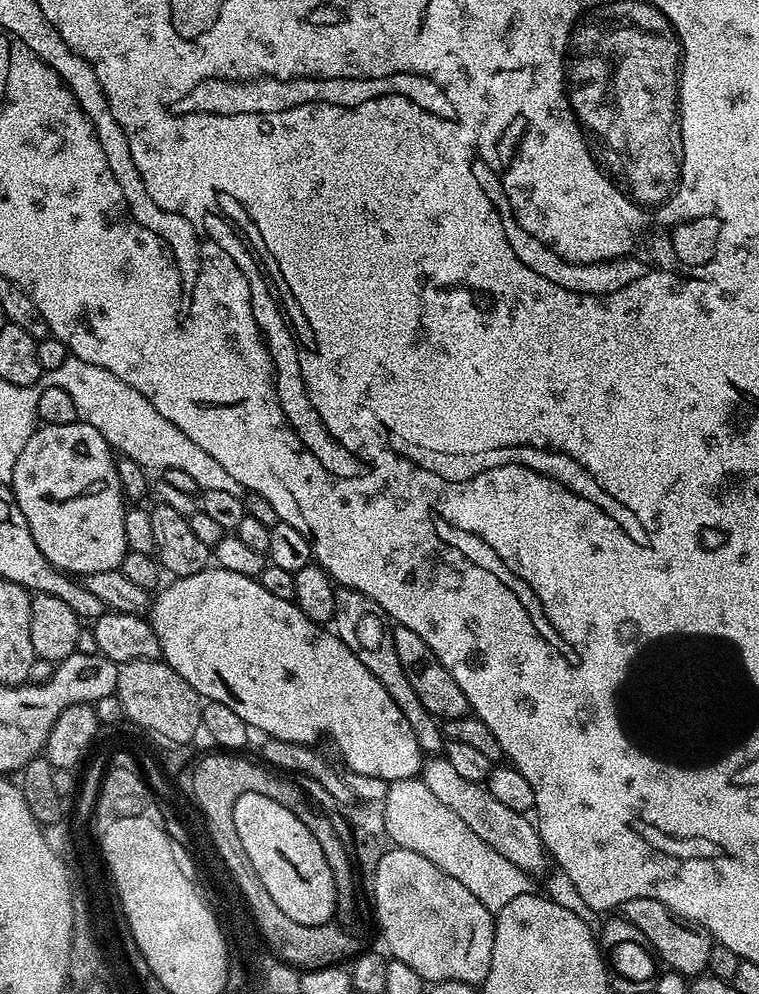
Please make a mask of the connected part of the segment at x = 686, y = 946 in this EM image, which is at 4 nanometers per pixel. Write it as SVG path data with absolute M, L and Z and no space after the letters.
M630 898L622 905L622 915L632 926L637 927L638 934L646 938L648 948L657 957L660 955L671 971L681 972L689 978L708 972L710 950L714 941L710 933L698 922L670 910L670 906L654 898Z

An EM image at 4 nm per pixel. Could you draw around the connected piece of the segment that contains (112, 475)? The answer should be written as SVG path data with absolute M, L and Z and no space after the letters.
M77 422L67 424L66 426L45 424L37 427L31 438L26 442L26 446L22 446L22 454L18 454L18 462L14 466L14 474L12 475L10 487L16 496L16 501L22 510L22 514L26 518L30 534L34 534L34 542L38 546L38 550L42 550L44 557L46 557L53 566L59 568L61 572L71 574L76 578L83 578L85 576L98 574L102 570L114 570L115 568L119 568L122 558L129 552L128 543L126 542L126 526L124 525L126 496L125 493L121 491L119 476L116 473L116 460L114 459L113 449L110 447L108 440L104 438L94 426Z

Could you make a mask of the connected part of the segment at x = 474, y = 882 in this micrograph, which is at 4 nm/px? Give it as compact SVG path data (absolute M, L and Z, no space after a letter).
M421 777L389 781L382 809L384 830L395 847L414 850L429 858L440 870L461 882L493 914L511 899L535 891L533 877L483 842L454 810L431 793Z

